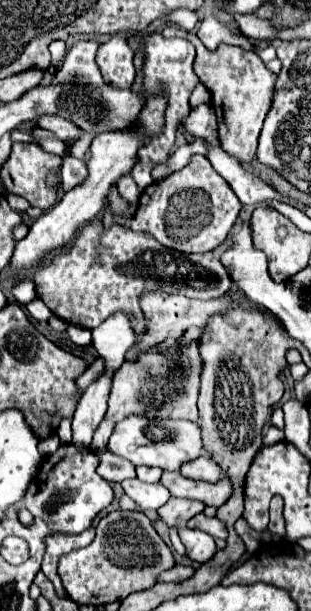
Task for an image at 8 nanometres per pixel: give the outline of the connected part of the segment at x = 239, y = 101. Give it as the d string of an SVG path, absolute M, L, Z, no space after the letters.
M166 25L162 31L162 37L168 39L172 35L184 37L196 47L194 73L198 75L198 79L204 81L204 85L212 93L212 107L216 109L216 115L218 115L218 125L220 125L218 133L224 149L232 157L240 159L242 163L250 163L256 155L256 143L258 143L264 117L268 113L268 105L272 103L276 75L264 67L262 59L256 53L244 51L240 47L228 47L228 45L220 45L216 53L208 53L208 49L200 45L196 33L178 29L176 25L170 25L170 27Z

